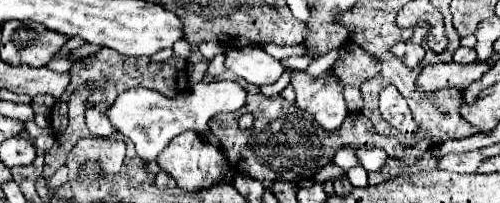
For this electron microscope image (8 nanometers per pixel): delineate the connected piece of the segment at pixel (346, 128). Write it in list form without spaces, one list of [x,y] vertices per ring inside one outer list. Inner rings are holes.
[[[235,77],[235,81],[243,85],[243,89],[247,91],[247,105],[243,105],[243,109],[237,109],[235,113],[215,115],[211,121],[211,129],[219,137],[221,147],[227,151],[231,167],[241,173],[249,173],[251,177],[263,181],[267,187],[275,179],[277,181],[311,179],[317,171],[321,171],[327,163],[333,161],[335,151],[341,147],[384,148],[389,157],[401,157],[399,160],[406,164],[416,161],[415,157],[410,155],[403,156],[406,149],[400,145],[396,137],[376,133],[372,123],[363,113],[349,113],[337,131],[323,131],[319,129],[319,125],[315,125],[315,119],[303,113],[303,109],[299,109],[295,103],[287,103],[281,95],[265,97],[259,91],[259,87],[245,83],[239,77]],[[251,111],[257,111],[257,123],[249,129],[239,129],[237,119],[243,113],[251,113]],[[265,129],[269,129],[269,135],[263,135],[267,133]]]

